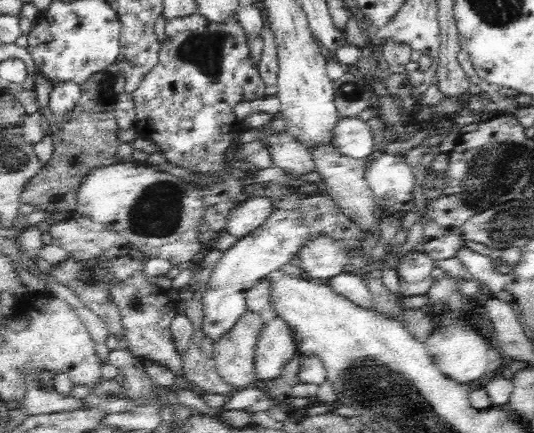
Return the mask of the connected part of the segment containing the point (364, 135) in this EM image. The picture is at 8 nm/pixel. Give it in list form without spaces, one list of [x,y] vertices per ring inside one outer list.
[[[340,118],[333,128],[331,143],[347,158],[363,159],[376,154],[371,129],[359,118]]]

